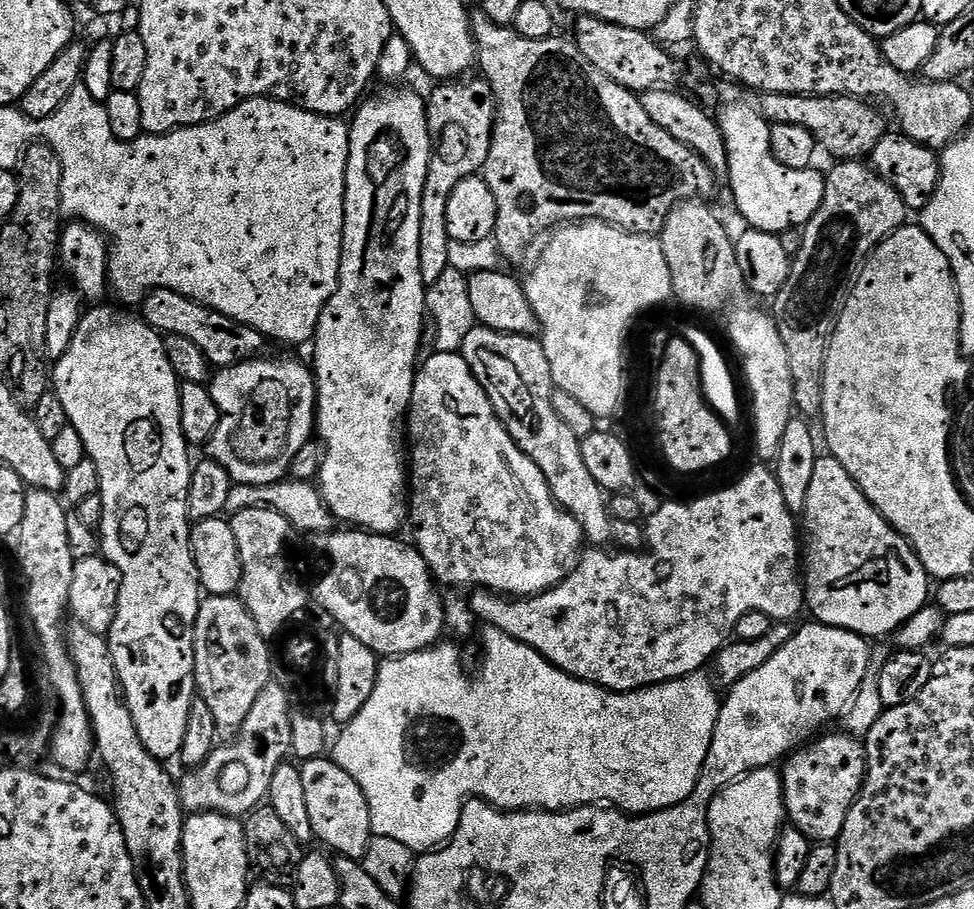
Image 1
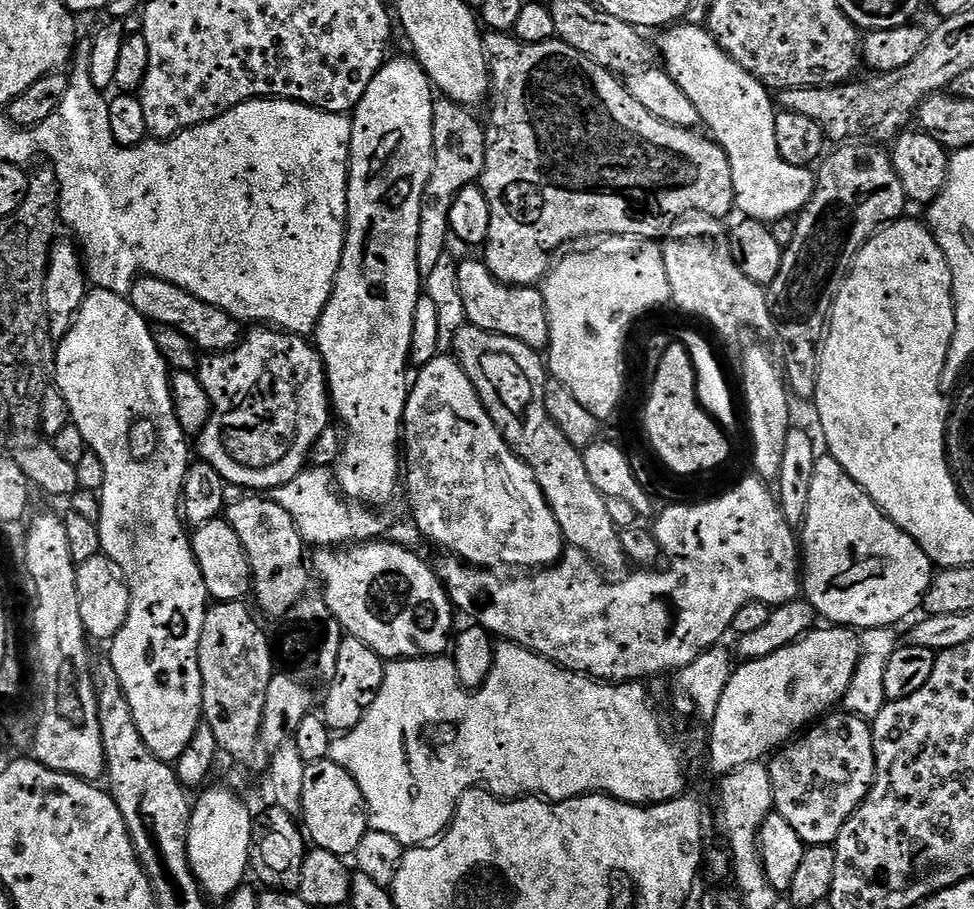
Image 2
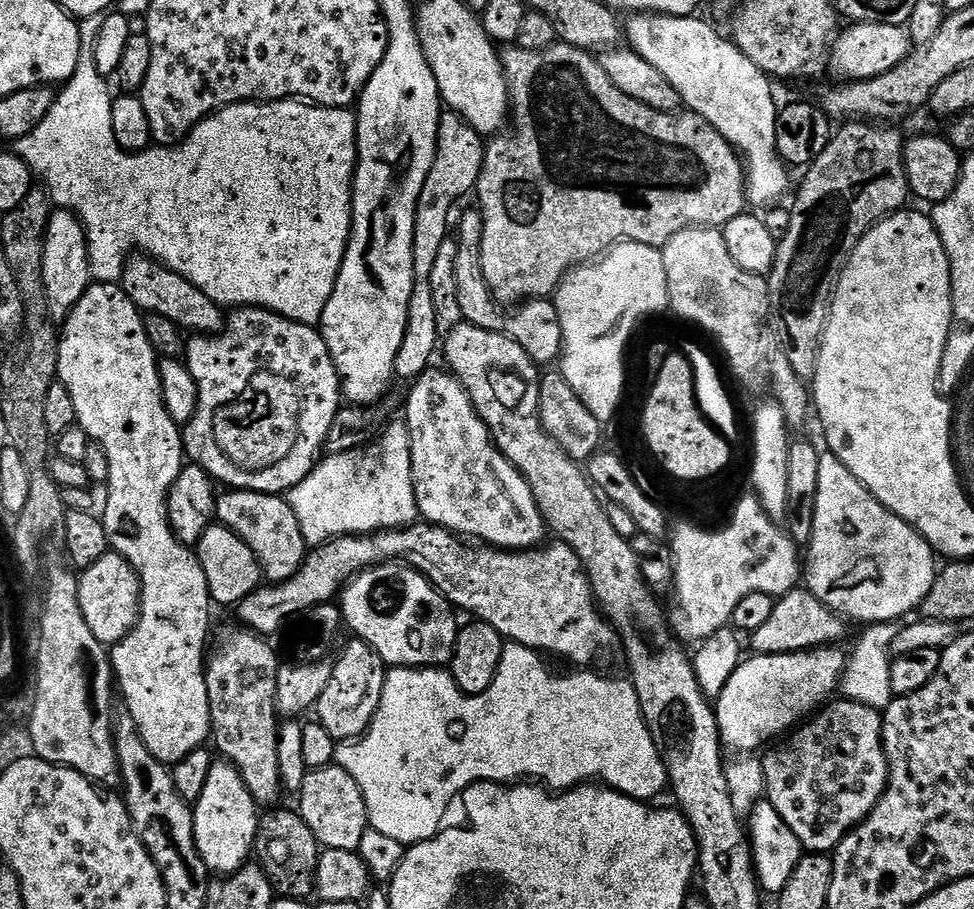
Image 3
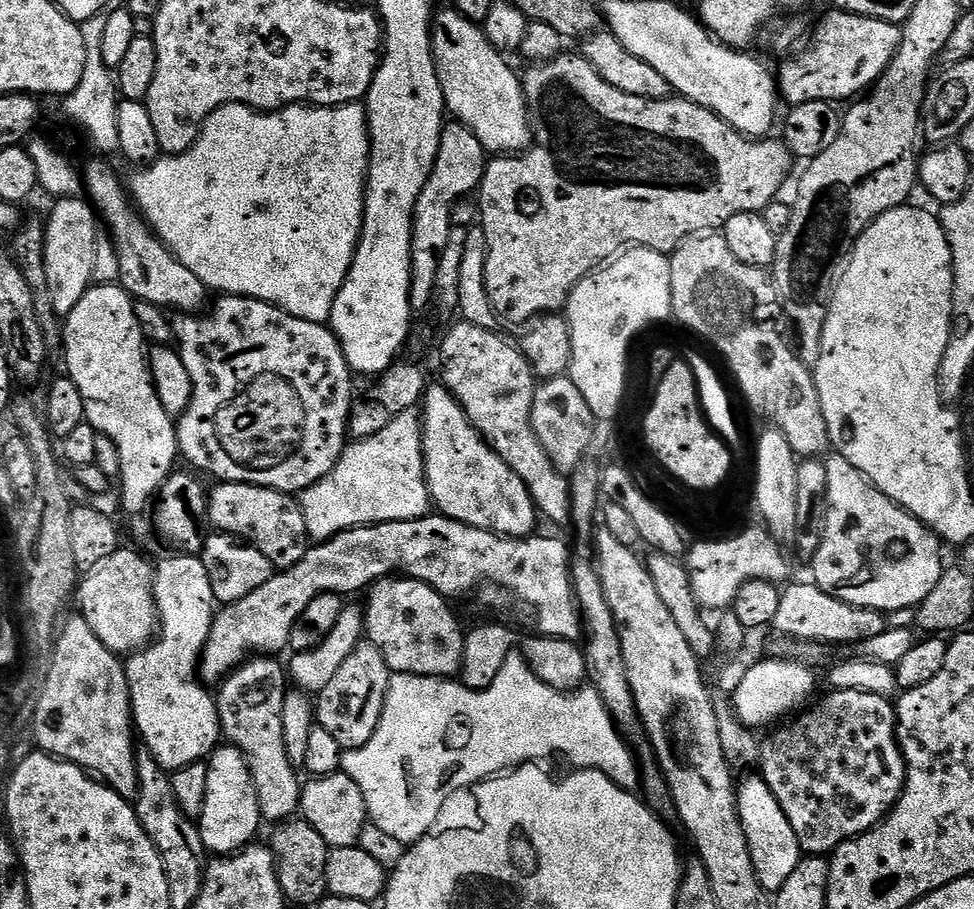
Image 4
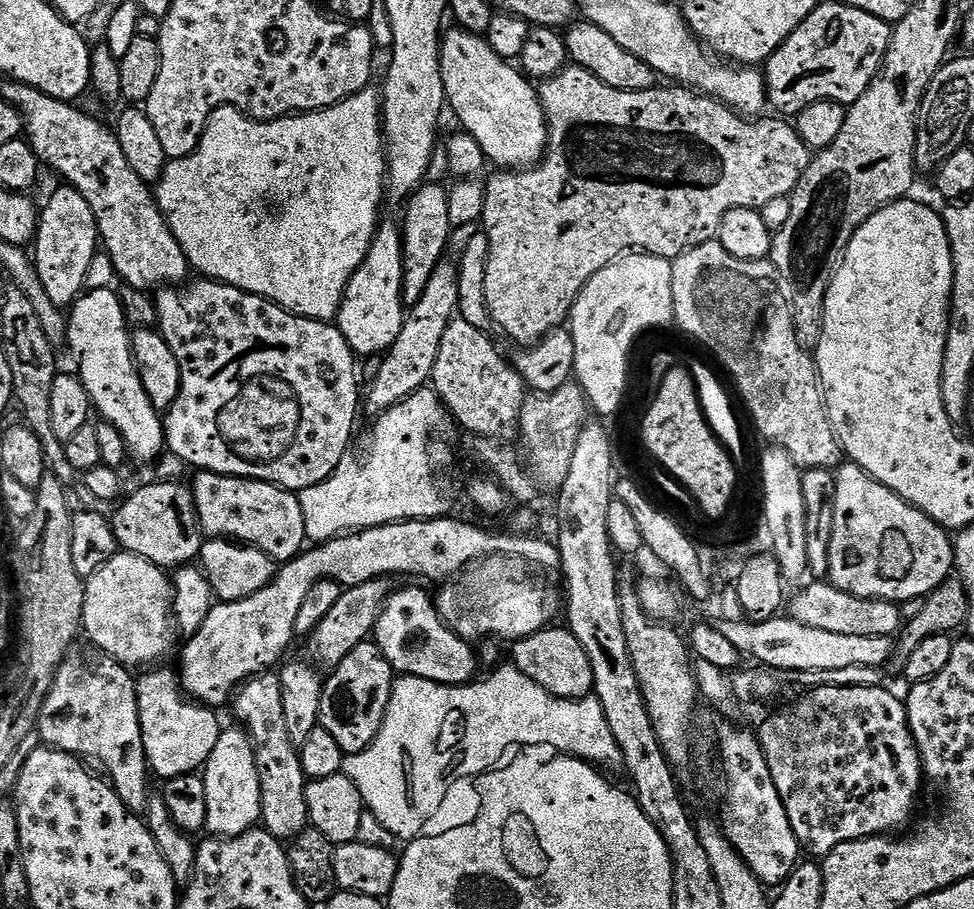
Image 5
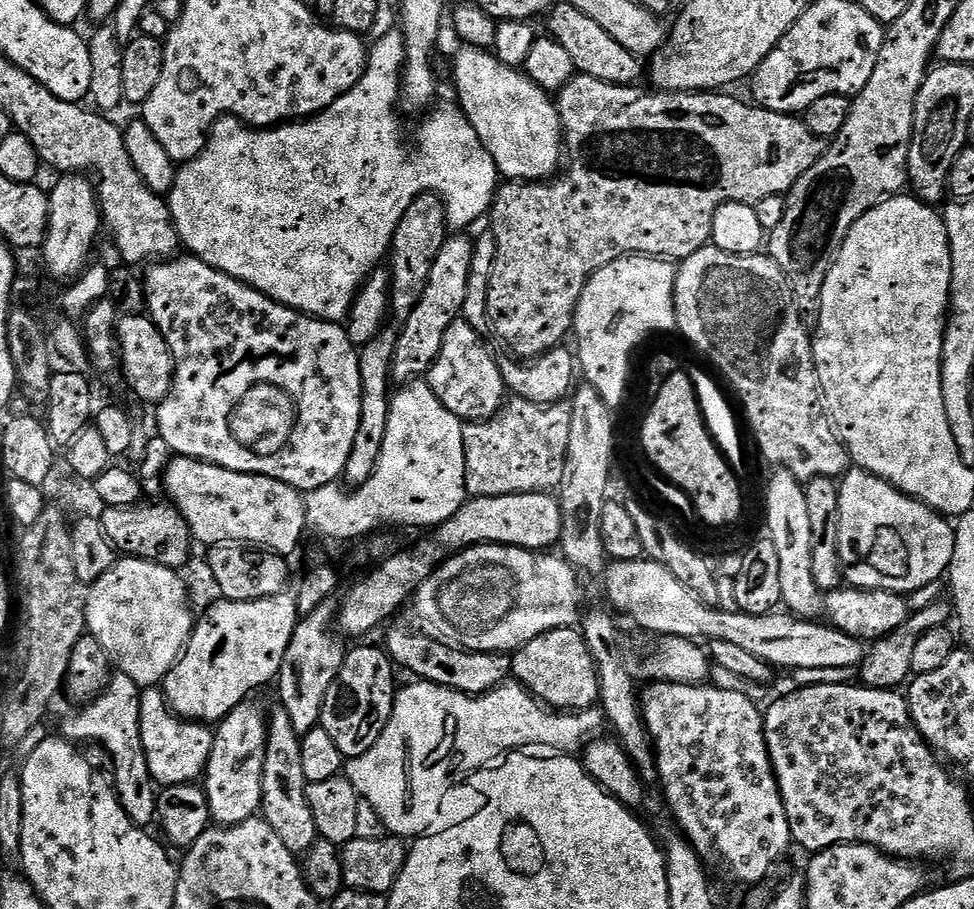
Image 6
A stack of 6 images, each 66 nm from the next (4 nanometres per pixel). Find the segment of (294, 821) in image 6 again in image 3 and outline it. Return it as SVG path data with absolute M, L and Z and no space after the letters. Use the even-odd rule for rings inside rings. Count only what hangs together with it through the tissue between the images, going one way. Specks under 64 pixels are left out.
M251 630L239 631L230 633L206 664L204 677L210 698L211 739L214 744L216 740L215 751L220 751L224 755L221 757L240 771L242 782L246 782L246 790L250 790L257 805L276 806L282 797L278 774L281 725L276 724L276 695L282 664L276 661L276 652L264 641L267 639L263 635Z

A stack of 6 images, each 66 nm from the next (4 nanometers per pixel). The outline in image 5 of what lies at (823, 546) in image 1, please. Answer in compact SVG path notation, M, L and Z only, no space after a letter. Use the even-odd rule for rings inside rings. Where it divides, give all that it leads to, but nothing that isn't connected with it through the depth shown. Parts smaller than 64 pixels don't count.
M844 462L835 469L836 493L834 494L834 528L828 546L827 583L846 594L875 600L919 601L929 596L954 572L954 540L941 524L935 524L912 504L907 504L882 482L851 462Z

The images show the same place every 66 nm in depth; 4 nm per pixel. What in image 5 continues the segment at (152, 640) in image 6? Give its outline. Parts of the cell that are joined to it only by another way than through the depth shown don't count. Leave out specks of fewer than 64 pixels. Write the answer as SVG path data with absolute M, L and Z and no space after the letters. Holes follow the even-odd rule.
M123 550L116 553L102 570L87 577L84 585L84 623L83 635L89 636L105 657L117 660L129 670L143 669L155 665L172 648L176 640L174 625L174 584L169 573L163 568L146 562L146 558L138 558Z

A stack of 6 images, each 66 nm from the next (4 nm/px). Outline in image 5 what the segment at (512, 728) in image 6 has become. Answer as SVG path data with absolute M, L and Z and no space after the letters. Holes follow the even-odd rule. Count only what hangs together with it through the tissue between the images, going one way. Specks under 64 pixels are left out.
M511 662L505 664L505 668L498 669L489 680L482 681L483 679L481 679L479 682L463 686L439 684L417 676L400 676L393 683L392 697L388 703L386 718L382 722L379 734L376 735L376 741L366 750L345 755L342 769L343 775L348 776L350 782L354 782L354 786L358 786L358 790L364 799L365 809L372 812L374 818L378 818L378 822L382 822L382 826L386 826L386 830L390 830L390 834L394 834L398 838L407 838L411 832L419 830L420 816L428 816L428 808L436 808L438 800L441 799L444 793L444 788L447 788L447 783L451 779L465 773L482 774L487 767L492 768L496 764L501 763L506 753L512 751L512 749L519 749L521 746L527 746L532 750L536 750L539 744L544 748L557 748L560 751L557 753L586 760L596 766L601 766L600 764L619 765L621 763L618 742L614 742L614 734L610 734L610 726L606 726L606 714L602 714L602 706L596 701L595 695L589 694L583 700L559 700L557 696L551 696L549 692L542 690L542 686L538 686L538 682L526 678L526 674L522 674L522 670L518 670L515 664Z

